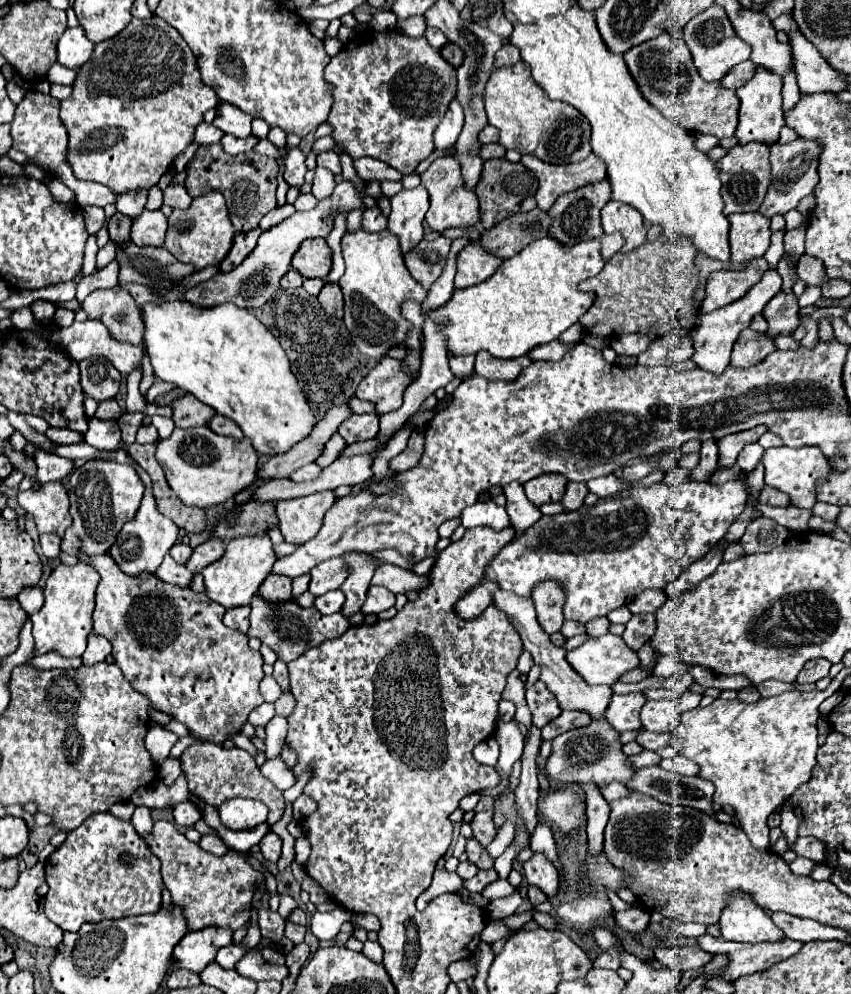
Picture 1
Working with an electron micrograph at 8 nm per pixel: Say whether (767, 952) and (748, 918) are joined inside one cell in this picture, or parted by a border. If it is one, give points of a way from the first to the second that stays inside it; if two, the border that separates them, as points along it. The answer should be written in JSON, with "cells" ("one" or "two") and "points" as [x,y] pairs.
{"cells":"two","points":[[721,936],[726,941],[751,944],[761,942],[780,942],[781,940],[784,940],[785,937]]}

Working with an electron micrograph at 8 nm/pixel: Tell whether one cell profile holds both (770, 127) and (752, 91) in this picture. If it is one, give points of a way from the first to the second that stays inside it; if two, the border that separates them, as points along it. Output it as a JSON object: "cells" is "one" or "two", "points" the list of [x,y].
{"cells":"one","points":[[754,110]]}

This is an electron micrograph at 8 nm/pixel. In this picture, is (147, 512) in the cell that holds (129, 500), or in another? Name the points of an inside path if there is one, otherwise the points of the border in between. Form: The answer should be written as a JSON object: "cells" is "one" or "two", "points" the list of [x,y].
{"cells":"two","points":[[109,552],[110,547],[115,543],[116,535],[124,526],[124,523],[134,518],[145,493],[145,485],[142,483],[136,467]]}

